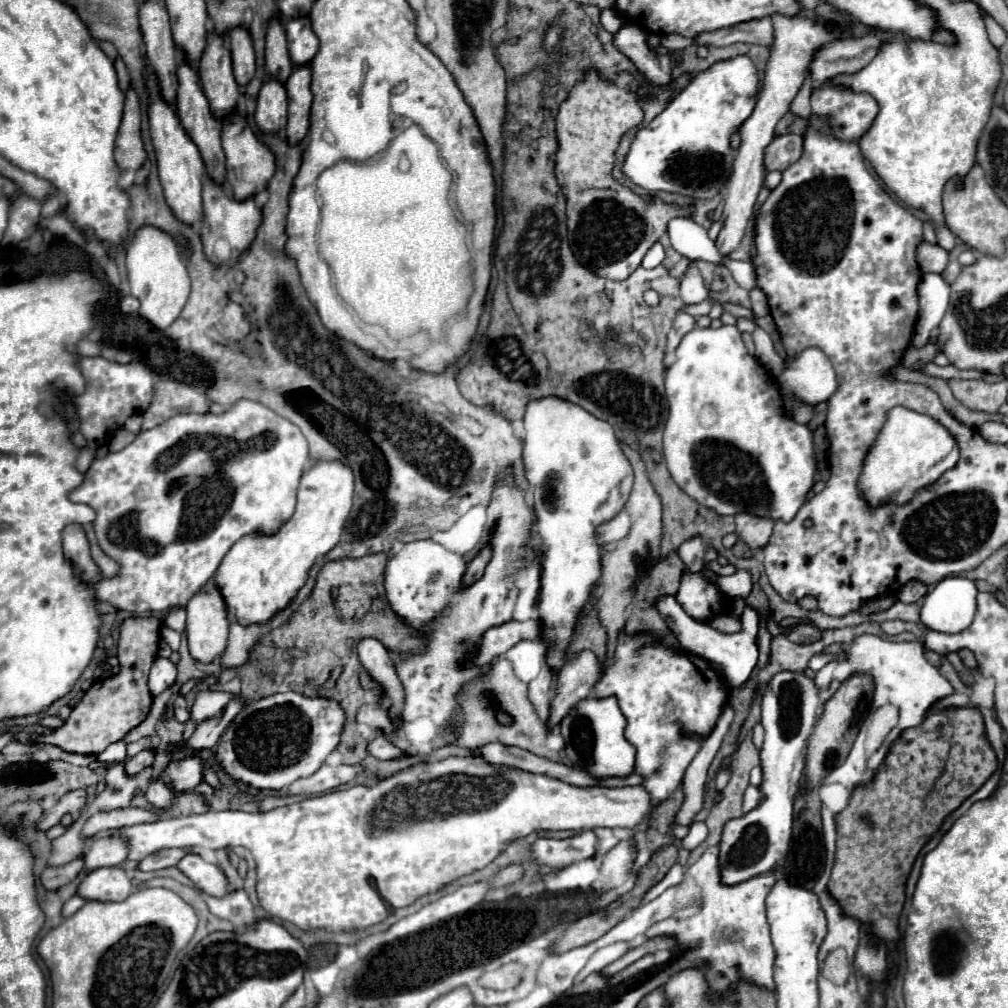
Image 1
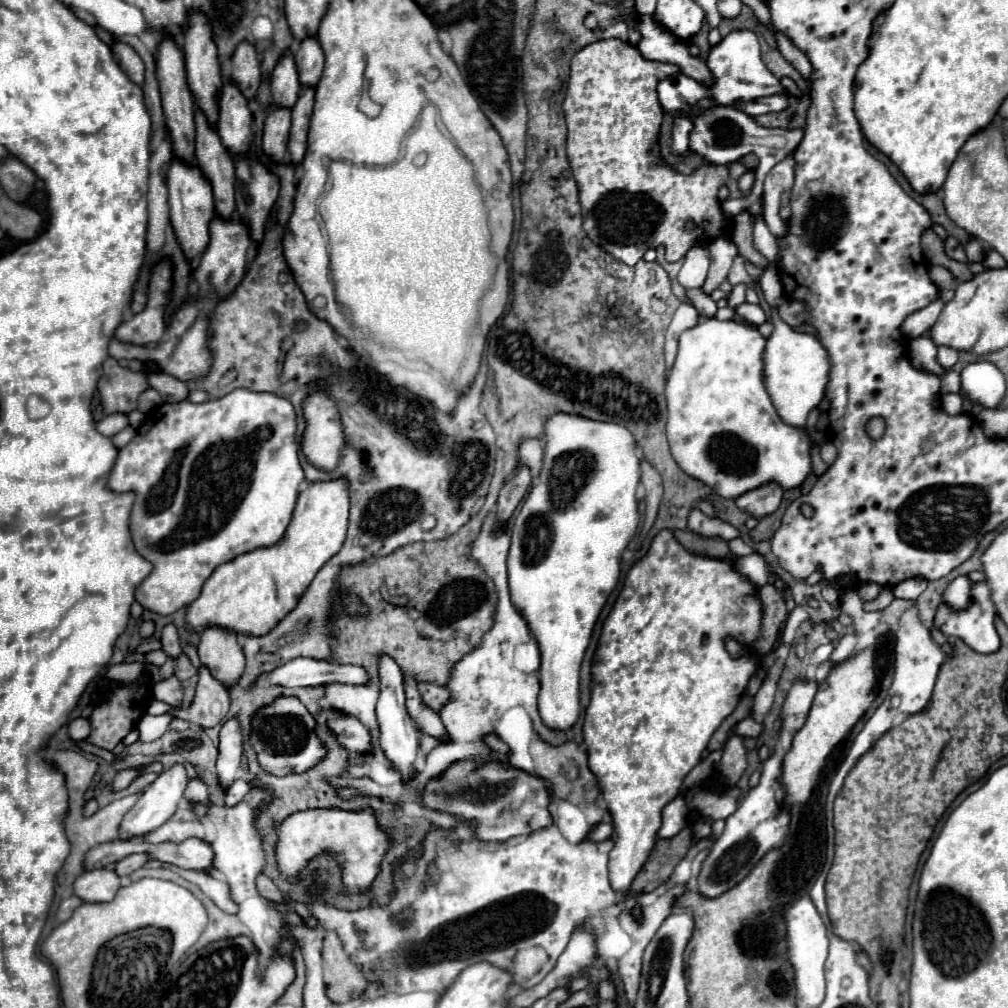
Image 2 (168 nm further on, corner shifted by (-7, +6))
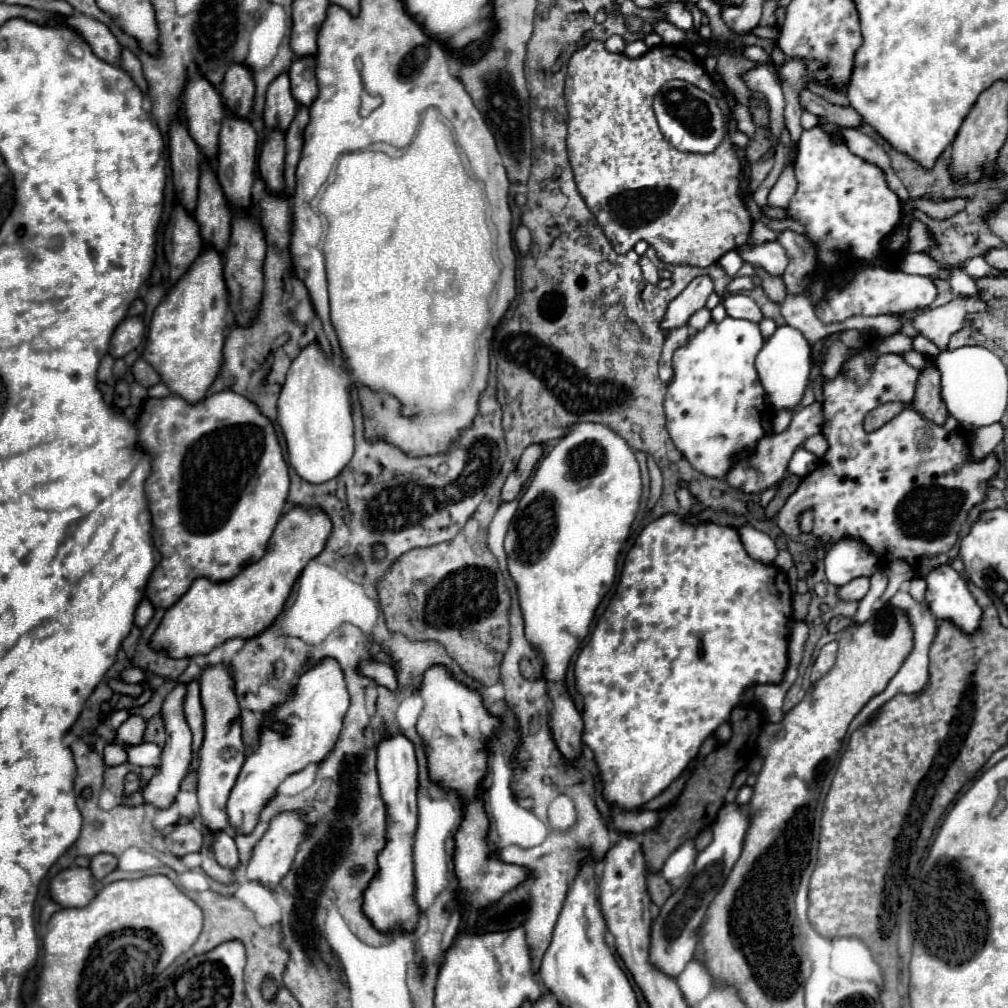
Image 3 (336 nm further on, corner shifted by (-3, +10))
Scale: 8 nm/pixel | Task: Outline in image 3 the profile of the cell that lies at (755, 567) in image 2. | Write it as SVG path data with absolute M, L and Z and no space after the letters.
M743 526L739 528L739 534L741 534L741 542L747 550L747 554L753 558L753 560L759 560L759 562L765 562L765 564L773 564L773 560L777 558L777 546L773 542L773 538L765 532L759 532L755 530L753 526Z

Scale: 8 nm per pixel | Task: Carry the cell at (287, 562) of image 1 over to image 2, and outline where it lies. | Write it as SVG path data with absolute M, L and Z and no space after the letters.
M349 478L309 482L299 494L283 538L275 546L257 548L221 564L205 582L201 596L187 608L187 626L199 632L207 626L221 626L249 636L265 636L299 604L321 566L341 550L347 520Z

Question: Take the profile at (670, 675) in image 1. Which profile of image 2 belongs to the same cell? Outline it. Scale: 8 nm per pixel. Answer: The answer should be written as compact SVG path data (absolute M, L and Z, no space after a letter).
M663 530L655 536L651 550L645 558L641 558L627 574L625 586L621 590L621 594L617 596L617 602L611 610L611 614L607 616L605 624L603 624L603 634L599 640L599 648L595 652L593 658L593 692L591 692L591 704L585 712L585 724L583 724L583 738L585 744L589 746L587 754L589 754L589 768L591 772L597 776L599 784L601 784L601 794L603 800L607 802L607 808L613 816L613 824L617 830L617 840L615 840L615 848L609 854L609 880L613 890L617 892L629 892L629 886L633 882L633 878L637 876L637 872L641 870L641 866L645 864L649 852L653 850L655 842L657 842L657 832L661 828L661 812L663 808L677 796L679 786L683 782L683 778L701 762L701 752L707 748L713 732L721 726L721 722L735 710L737 702L741 700L749 678L755 674L757 670L757 660L753 656L749 656L749 652L743 654L743 658L731 658L729 652L723 646L723 640L727 636L737 638L745 650L747 646L757 640L759 636L759 624L761 624L761 606L757 600L757 588L753 584L749 584L747 580L743 580L739 576L739 572L735 570L735 566L731 566L729 560L713 560L713 558L705 558L705 556L697 556L687 552L669 530Z

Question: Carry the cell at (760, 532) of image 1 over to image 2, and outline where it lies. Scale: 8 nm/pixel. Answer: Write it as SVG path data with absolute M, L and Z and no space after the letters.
M767 484L763 488L757 488L753 492L747 492L743 496L739 496L735 500L735 504L739 504L739 508L755 518L763 518L763 516L769 516L773 514L779 504L781 504L781 496L783 496L783 490L775 484Z

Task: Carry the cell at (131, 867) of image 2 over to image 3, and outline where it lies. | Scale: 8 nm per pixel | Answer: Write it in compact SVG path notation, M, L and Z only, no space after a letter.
M97 854L97 856L91 858L89 868L91 868L93 878L101 880L101 878L105 878L109 872L113 872L117 868L117 858L111 856L111 854Z

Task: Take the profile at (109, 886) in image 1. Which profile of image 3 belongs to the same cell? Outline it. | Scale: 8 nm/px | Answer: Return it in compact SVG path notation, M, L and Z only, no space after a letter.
M71 866L49 880L49 896L63 908L85 906L97 894L89 868Z

